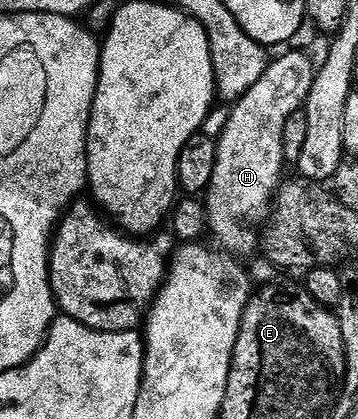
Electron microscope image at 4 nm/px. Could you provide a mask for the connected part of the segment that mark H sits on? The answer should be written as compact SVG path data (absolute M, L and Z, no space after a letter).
M299 50L293 51L292 54L283 54L276 62L274 59L268 65L261 80L257 80L257 84L249 88L245 97L230 107L231 115L223 126L223 135L218 135L217 138L219 144L217 168L213 168L213 180L207 185L205 191L205 205L210 233L212 235L215 233L216 240L231 254L247 254L254 246L256 249L256 231L254 234L247 226L257 225L258 227L273 209L275 196L279 193L279 187L285 178L281 132L285 128L285 120L289 120L293 112L302 110L309 96L309 88L313 88L316 69L316 63L311 63L310 56L302 54Z

